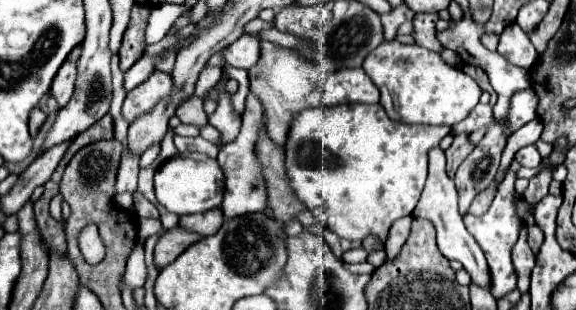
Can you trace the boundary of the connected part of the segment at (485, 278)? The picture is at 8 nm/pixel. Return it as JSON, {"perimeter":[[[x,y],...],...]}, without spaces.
{"perimeter":[[[434,147],[430,151],[430,169],[428,169],[428,179],[426,179],[426,187],[422,191],[422,197],[414,209],[414,217],[422,217],[432,221],[434,229],[436,229],[436,237],[438,237],[438,249],[442,253],[446,253],[448,259],[456,259],[464,265],[464,269],[470,273],[471,281],[478,287],[484,287],[490,291],[490,269],[486,263],[486,257],[480,249],[480,245],[474,241],[474,237],[466,231],[464,223],[462,223],[462,215],[458,213],[458,195],[456,195],[456,187],[454,181],[446,175],[446,157],[444,151],[440,147]]]}

